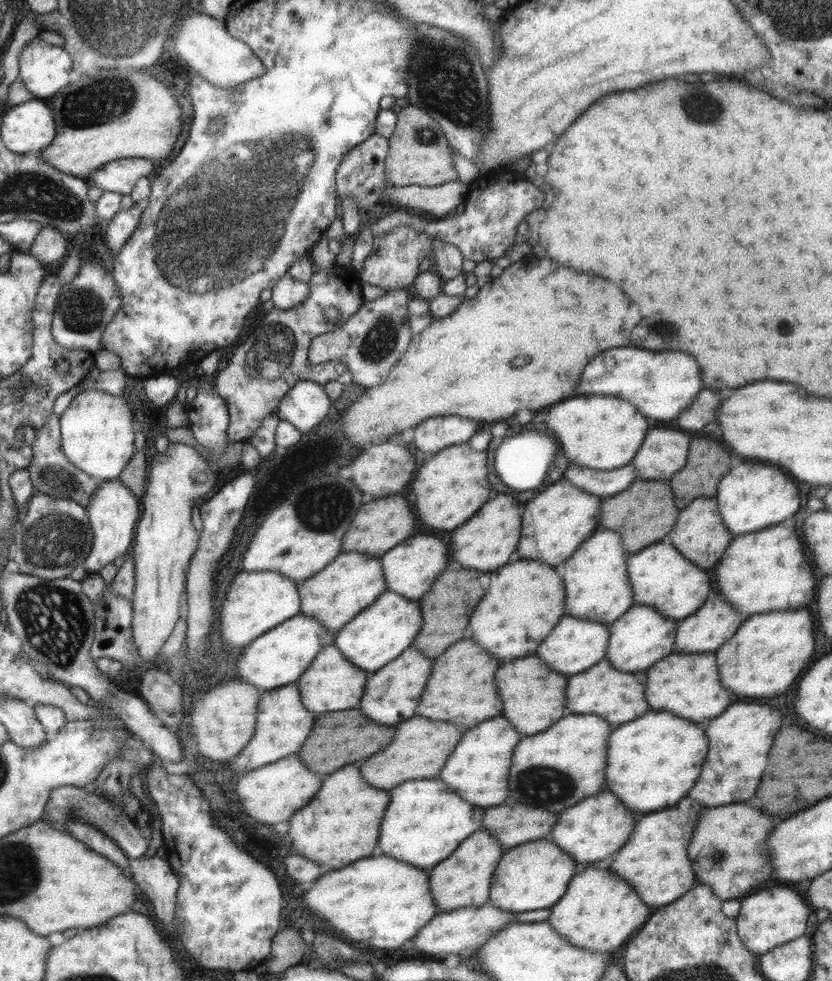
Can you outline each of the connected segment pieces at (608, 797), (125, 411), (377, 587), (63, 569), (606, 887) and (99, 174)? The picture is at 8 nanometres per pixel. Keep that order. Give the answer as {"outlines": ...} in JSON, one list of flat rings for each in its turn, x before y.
{"outlines":[[[600,791,584,802,578,802,578,806,570,806,566,812,562,812,549,838,576,862,598,862,604,858,614,858,634,830,634,824,637,823,634,814,632,810,626,810,622,802,618,802,614,792]],[[86,388,78,393,60,416,62,450,72,464,89,474,98,484,119,479,120,473,134,456,137,423,126,402,126,396,114,396,102,390]],[[341,552,324,570,299,584,302,614,311,616,330,633,336,634,357,614,367,609,388,589,380,558,363,553]],[[36,493,27,504,27,514,22,523,15,528,13,544,9,557,12,567,21,573,45,579,70,577,71,572,85,561,93,548,94,533,90,525,87,510,74,500,53,498,46,494]],[[586,868,582,874,576,874,570,882,568,892,549,910,550,926,566,938,572,946,594,950,594,952,616,952,626,944,650,918,652,908,648,908,636,890,618,874,608,870]],[[121,158,100,166,88,180,103,191,131,194,136,181,150,176,152,168,152,159]]]}

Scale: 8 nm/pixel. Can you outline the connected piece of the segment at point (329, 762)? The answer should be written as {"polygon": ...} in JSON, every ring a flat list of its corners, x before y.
{"polygon":[[360,710,328,712,328,714,322,714,314,722,312,731,310,731,308,739,306,739,302,750,300,750,300,758,312,772,332,774,340,766,352,764,352,762,362,760,362,758,370,758,372,754,384,750,390,744,392,736,394,736,392,726,378,726,374,722,368,722,368,728,366,728,366,716]]}

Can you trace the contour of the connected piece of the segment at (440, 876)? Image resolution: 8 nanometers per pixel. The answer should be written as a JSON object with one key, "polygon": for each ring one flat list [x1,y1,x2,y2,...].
{"polygon":[[484,828,476,830,454,852,429,870,430,892,439,911,450,912,464,906,484,906,490,900,494,871,504,852,502,844]]}

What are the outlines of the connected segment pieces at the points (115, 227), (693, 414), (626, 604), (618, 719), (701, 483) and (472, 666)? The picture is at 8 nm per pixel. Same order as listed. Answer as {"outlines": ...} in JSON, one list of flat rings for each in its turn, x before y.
{"outlines":[[[134,204,130,209,118,211,116,216,108,222,106,242,114,255,120,252,122,245,126,244,130,235,136,230,141,221,143,209,141,204]],[[700,390,690,406,678,415,678,420,676,420,678,426,682,430,690,430,690,432,702,430,706,424,710,424,714,420,720,400,722,400,722,396,716,390]],[[600,527,566,561,562,574,566,586,565,615,611,625,635,604,634,588,628,578,628,554,624,551,621,539,622,536,618,532]],[[606,658,592,668,568,677,566,688,566,709,576,714,592,714,604,718,610,724,626,724,648,712,646,700,646,670,640,672,622,672,616,670]],[[696,438,689,444,689,457,686,466,674,474,668,484,671,486,675,499,675,506,682,510,691,505,691,502,701,497,716,497,719,483,731,469,730,452,714,438]],[[468,638,452,644,442,656,434,660,430,680,416,708,416,714,430,720,446,720,464,728,478,726,478,722,498,716,502,712,502,700,498,698,498,690,494,686,496,670,496,658,490,658,486,652,478,650,474,640]]]}

